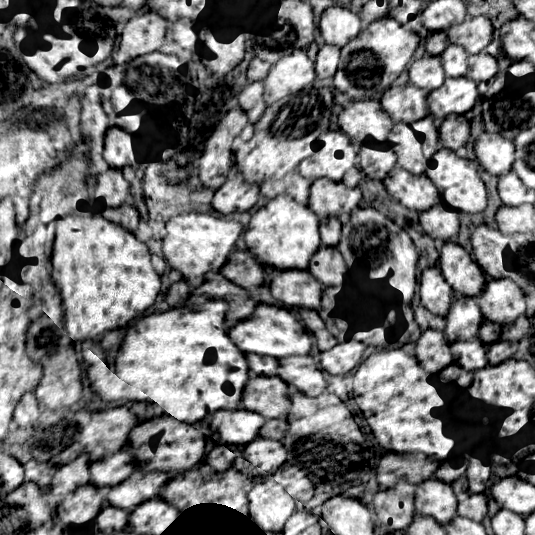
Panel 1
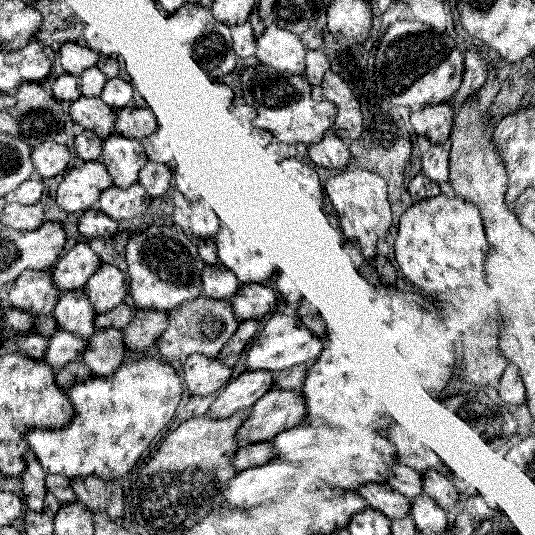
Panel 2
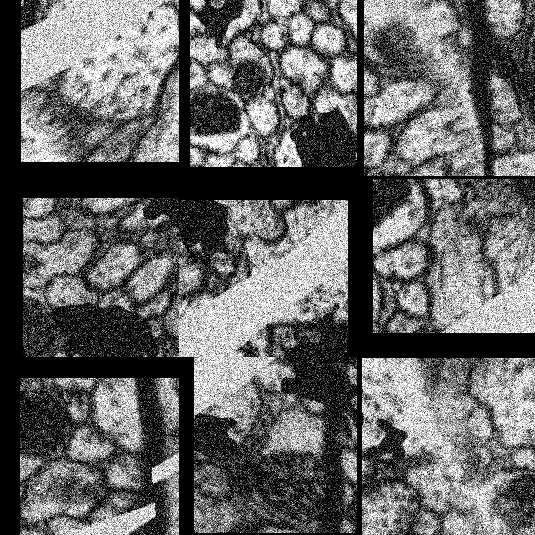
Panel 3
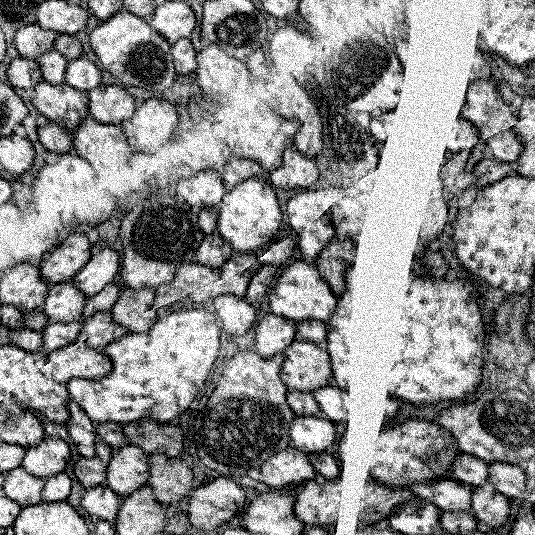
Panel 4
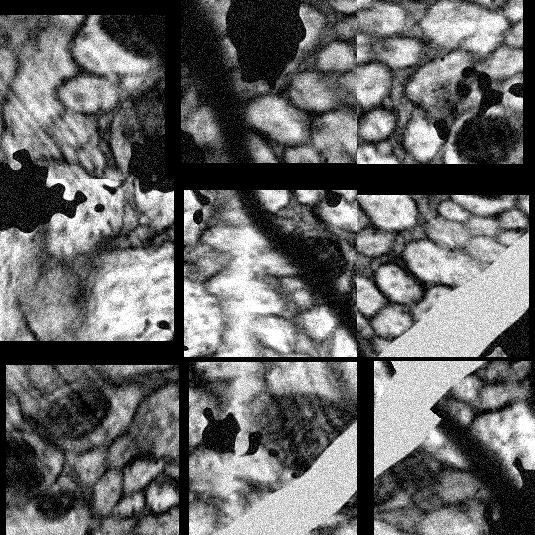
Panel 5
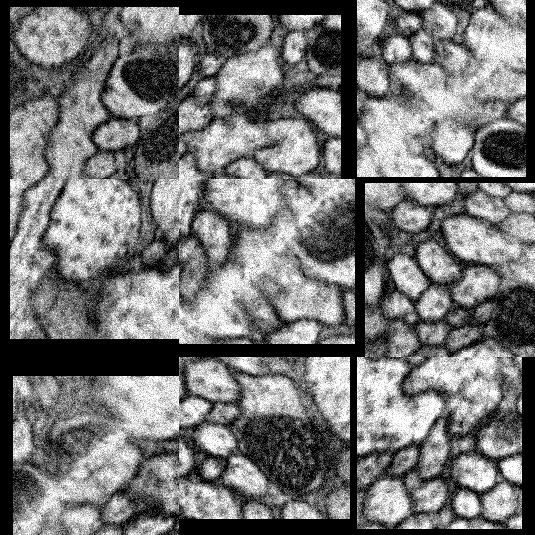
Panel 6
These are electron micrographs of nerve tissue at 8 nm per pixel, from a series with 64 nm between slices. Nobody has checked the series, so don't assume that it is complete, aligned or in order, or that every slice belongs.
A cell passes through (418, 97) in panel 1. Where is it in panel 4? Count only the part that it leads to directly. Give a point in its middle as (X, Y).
(108, 105)

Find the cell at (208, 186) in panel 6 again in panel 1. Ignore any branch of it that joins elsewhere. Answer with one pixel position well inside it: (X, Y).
(283, 235)

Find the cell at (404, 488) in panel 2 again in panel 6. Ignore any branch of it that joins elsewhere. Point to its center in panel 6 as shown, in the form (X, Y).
(117, 512)

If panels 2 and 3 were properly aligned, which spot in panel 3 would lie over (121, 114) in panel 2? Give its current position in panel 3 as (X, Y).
(328, 63)

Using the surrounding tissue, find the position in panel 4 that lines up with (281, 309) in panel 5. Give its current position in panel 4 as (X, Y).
(273, 305)

